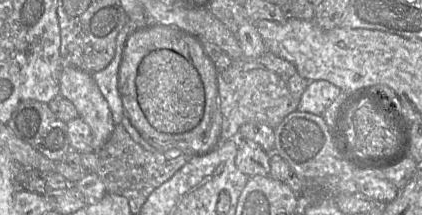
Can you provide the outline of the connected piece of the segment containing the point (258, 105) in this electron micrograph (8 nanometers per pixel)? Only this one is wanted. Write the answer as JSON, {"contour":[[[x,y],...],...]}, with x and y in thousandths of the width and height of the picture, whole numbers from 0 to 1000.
{"contour":[[[633,233],[607,270],[550,279],[540,316],[517,326],[524,516],[519,670],[559,647],[569,595],[585,572],[621,572],[652,600],[678,540],[704,516],[730,386],[692,293]]]}

